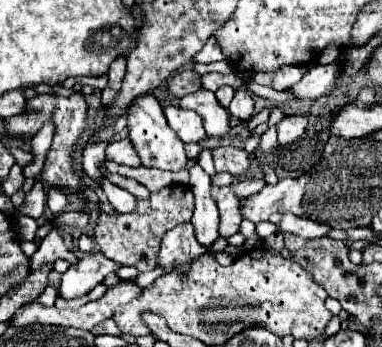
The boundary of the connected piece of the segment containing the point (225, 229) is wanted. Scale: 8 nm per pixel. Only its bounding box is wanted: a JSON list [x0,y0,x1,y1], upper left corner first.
[211,186,241,238]

